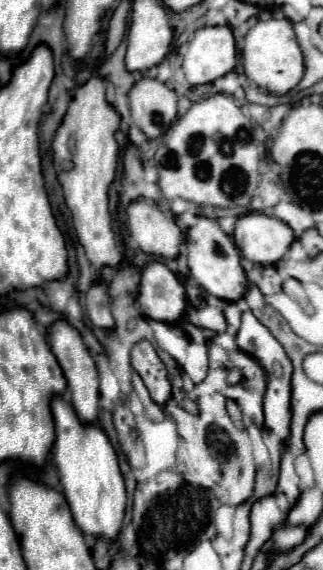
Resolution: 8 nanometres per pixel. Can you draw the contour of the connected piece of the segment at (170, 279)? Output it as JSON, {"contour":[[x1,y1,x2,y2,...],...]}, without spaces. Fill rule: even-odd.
{"contour":[[153,261,143,269,137,303,149,319,163,323,177,323,187,307,181,281,161,261]]}

